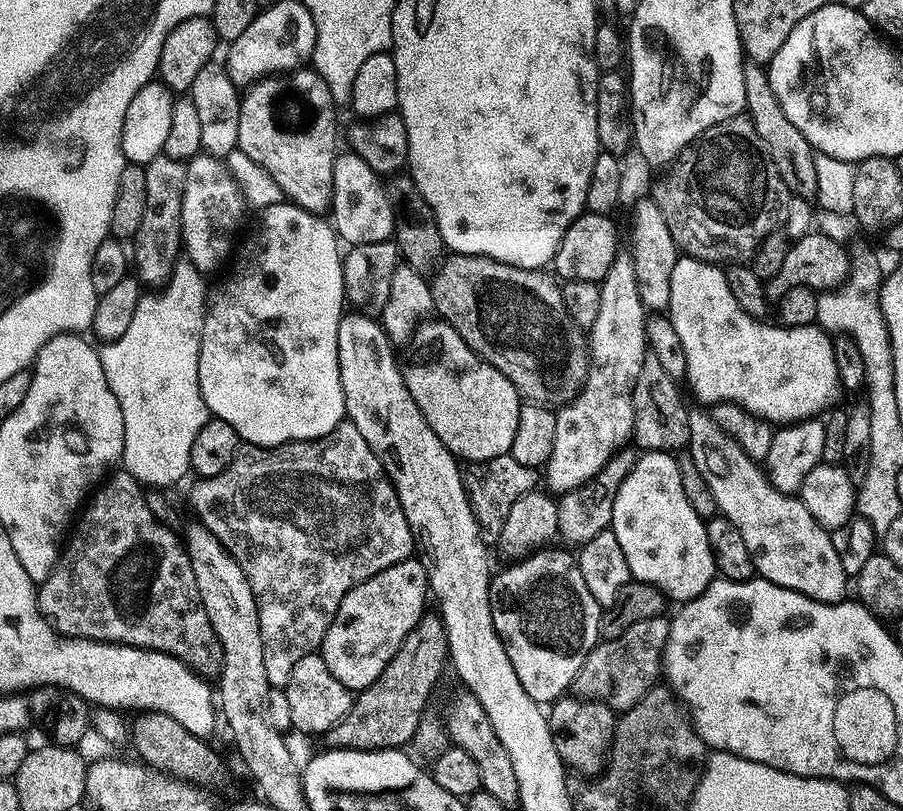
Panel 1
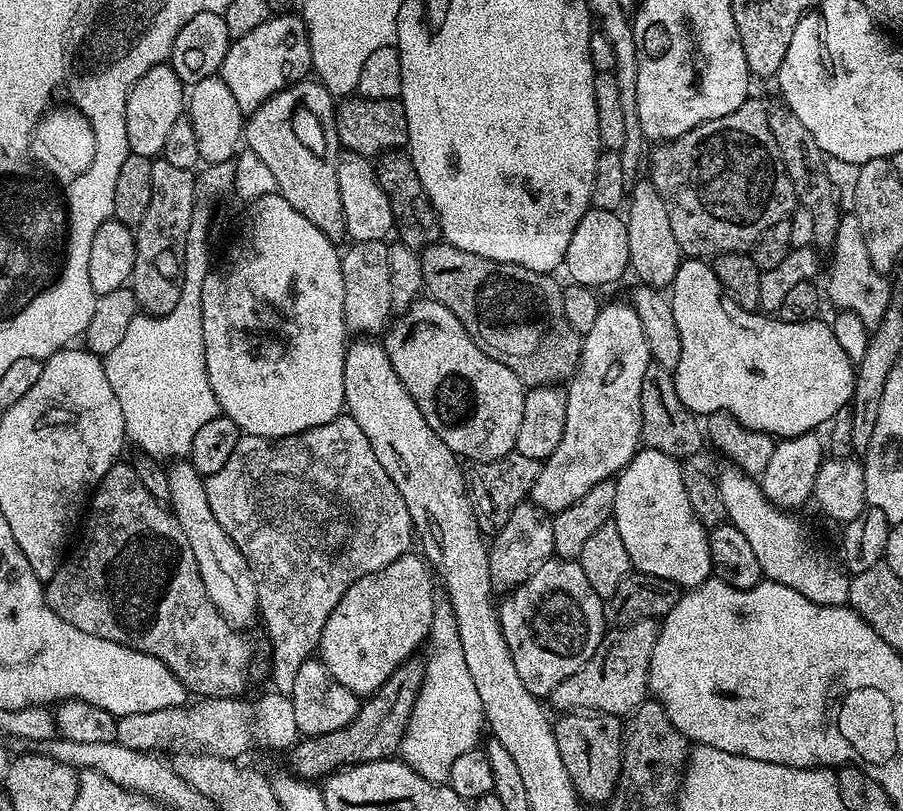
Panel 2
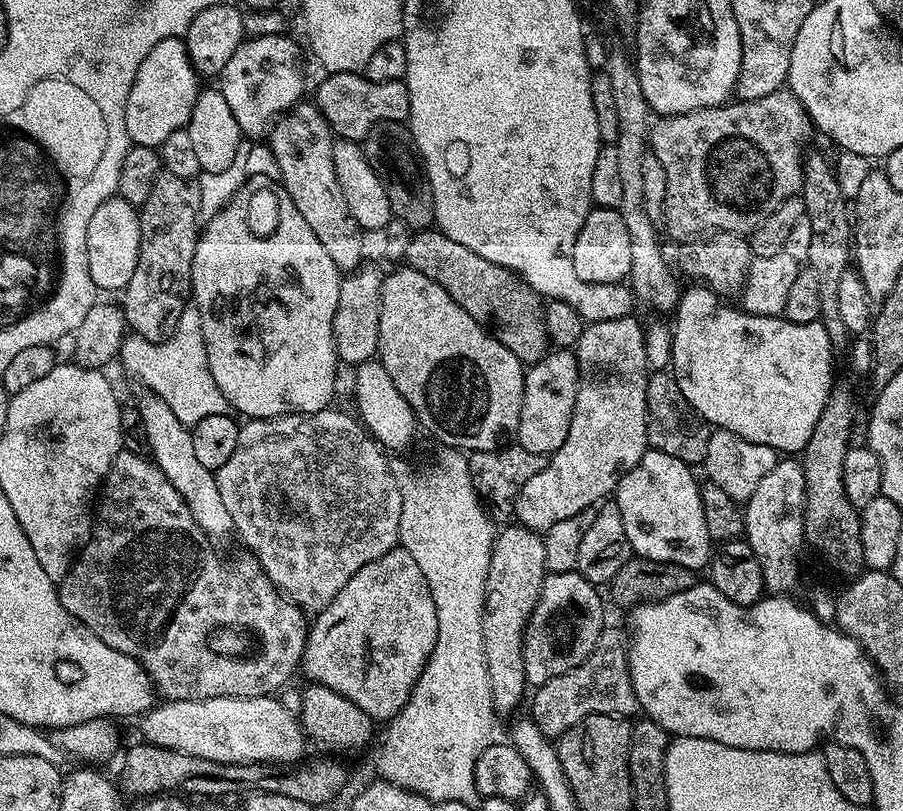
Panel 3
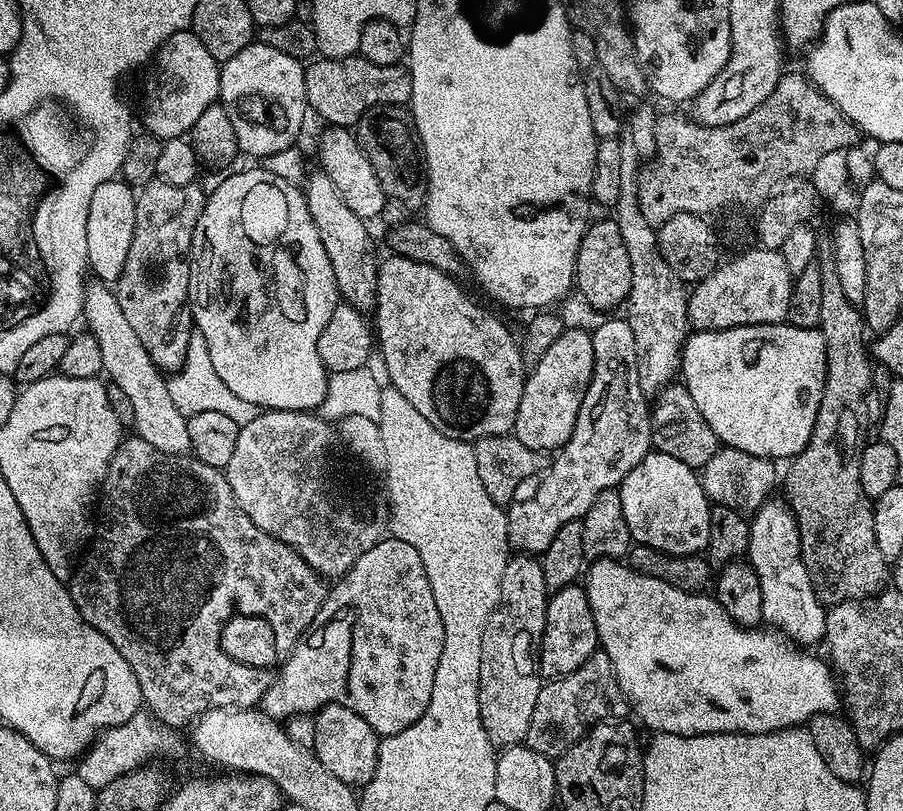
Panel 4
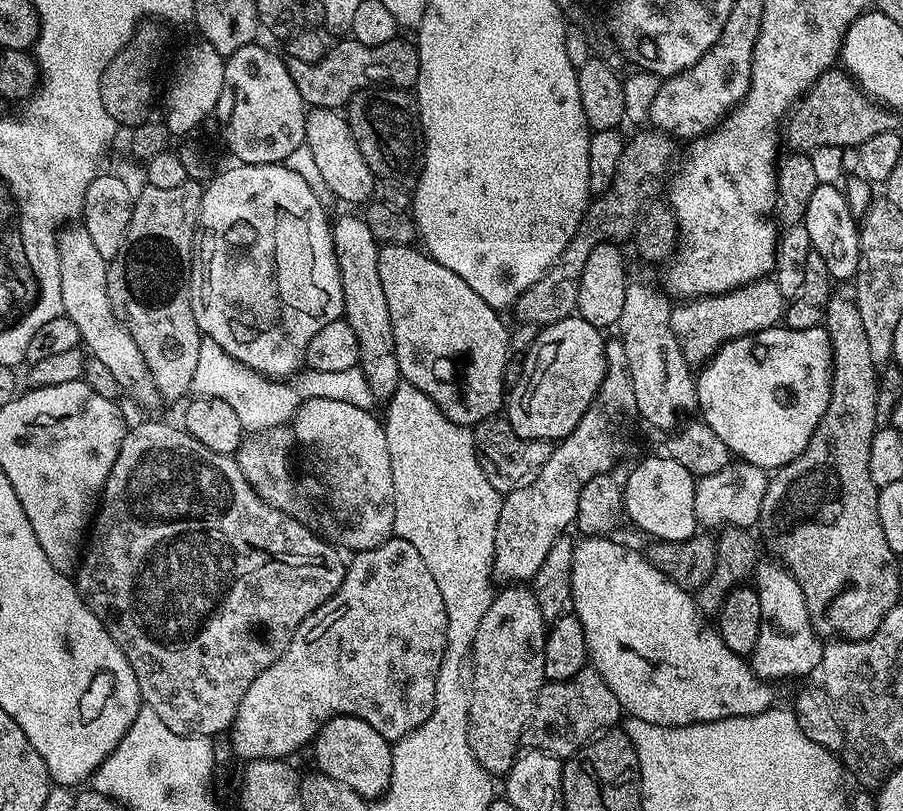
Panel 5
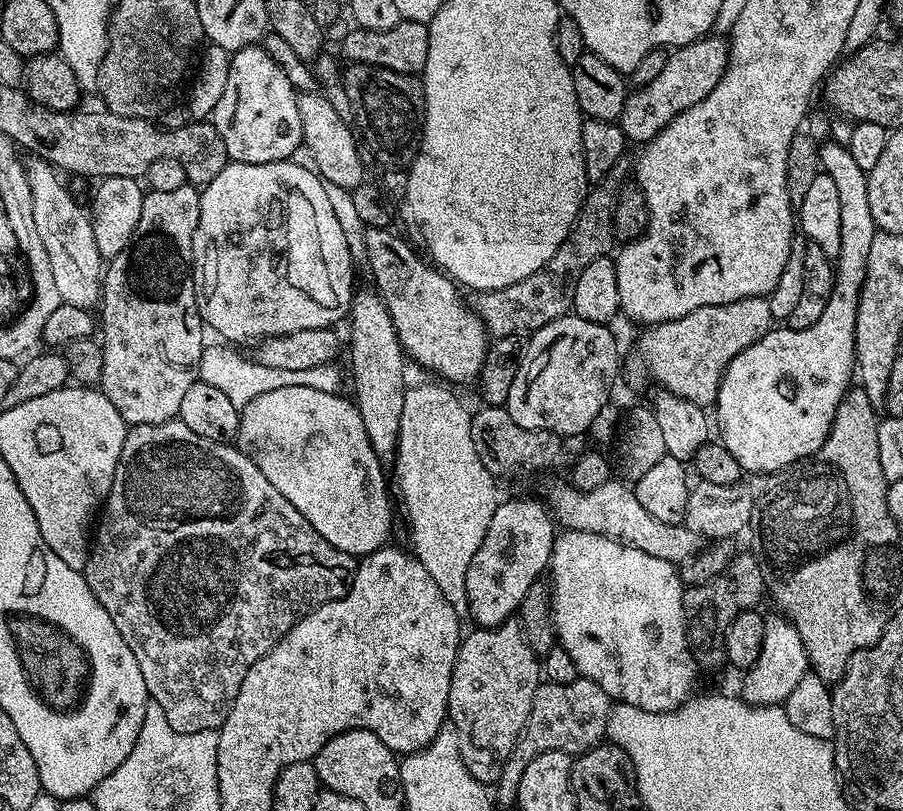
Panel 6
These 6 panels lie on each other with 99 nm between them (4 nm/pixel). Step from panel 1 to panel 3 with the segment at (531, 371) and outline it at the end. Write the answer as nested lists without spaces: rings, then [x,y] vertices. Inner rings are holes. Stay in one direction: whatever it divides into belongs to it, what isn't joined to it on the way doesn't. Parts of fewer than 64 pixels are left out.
[[[435,227],[416,230],[409,235],[404,260],[407,267],[426,274],[426,278],[434,278],[434,282],[438,282],[438,286],[442,286],[442,290],[446,290],[446,294],[450,294],[450,298],[454,298],[454,302],[470,314],[470,318],[489,329],[493,336],[500,339],[502,346],[506,346],[506,350],[510,350],[510,354],[514,354],[525,366],[538,363],[549,351],[550,341],[544,321],[545,301],[515,272],[482,258],[482,254],[474,254],[474,250],[462,246],[462,242],[454,242],[454,238]]]

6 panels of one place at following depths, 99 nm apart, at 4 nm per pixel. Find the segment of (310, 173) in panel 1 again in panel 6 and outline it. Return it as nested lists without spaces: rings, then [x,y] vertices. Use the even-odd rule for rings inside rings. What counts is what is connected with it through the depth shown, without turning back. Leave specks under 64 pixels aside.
[[[357,291],[352,298],[350,321],[352,320],[352,372],[350,368],[350,388],[354,395],[354,403],[362,414],[362,422],[366,422],[366,434],[370,437],[372,449],[380,455],[381,461],[392,462],[396,459],[398,434],[402,422],[402,398],[406,381],[404,381],[404,364],[406,353],[400,345],[398,334],[394,330],[394,322],[390,318],[390,310],[384,305],[383,295],[376,292]]]

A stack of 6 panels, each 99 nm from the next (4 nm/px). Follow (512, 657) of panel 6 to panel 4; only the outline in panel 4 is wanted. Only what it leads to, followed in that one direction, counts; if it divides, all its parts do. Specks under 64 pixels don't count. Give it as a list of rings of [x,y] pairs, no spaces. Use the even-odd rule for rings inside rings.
[[[516,554],[506,562],[506,568],[502,570],[502,586],[500,587],[500,601],[498,606],[492,609],[490,618],[486,622],[486,630],[482,634],[482,670],[480,671],[480,689],[478,690],[478,706],[482,714],[482,726],[486,730],[486,734],[490,738],[490,742],[494,746],[511,746],[514,744],[523,744],[528,739],[528,731],[530,730],[530,714],[534,714],[534,706],[538,702],[538,690],[542,683],[538,660],[534,653],[537,651],[540,639],[544,633],[544,619],[546,618],[546,606],[550,589],[546,586],[544,575],[542,574],[542,566],[539,559],[532,554]]]

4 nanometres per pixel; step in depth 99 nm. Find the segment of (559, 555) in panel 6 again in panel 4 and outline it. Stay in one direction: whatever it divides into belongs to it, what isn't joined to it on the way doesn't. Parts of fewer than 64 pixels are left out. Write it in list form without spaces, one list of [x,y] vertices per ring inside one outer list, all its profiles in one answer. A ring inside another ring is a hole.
[[[592,560],[586,568],[586,579],[582,587],[588,596],[590,610],[594,614],[594,626],[599,647],[610,658],[610,666],[614,666],[614,674],[622,694],[628,699],[629,705],[640,715],[640,720],[646,727],[652,728],[653,733],[665,732],[666,734],[678,734],[679,736],[701,736],[702,734],[714,734],[715,732],[741,732],[742,734],[770,734],[780,732],[784,728],[799,728],[807,725],[812,717],[823,712],[836,712],[842,704],[842,693],[838,687],[837,677],[833,669],[827,663],[824,664],[816,656],[811,656],[811,651],[797,646],[784,635],[783,632],[765,630],[763,627],[744,628],[736,624],[722,610],[722,606],[716,601],[715,595],[697,594],[695,592],[683,592],[666,582],[662,582],[653,576],[647,576],[641,572],[635,572],[627,563],[620,560]]]

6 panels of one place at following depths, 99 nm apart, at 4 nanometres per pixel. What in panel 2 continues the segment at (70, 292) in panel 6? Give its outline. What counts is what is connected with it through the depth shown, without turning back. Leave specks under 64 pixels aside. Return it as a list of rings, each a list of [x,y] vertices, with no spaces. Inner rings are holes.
[[[184,458],[177,459],[167,473],[170,484],[167,503],[182,526],[182,534],[186,534],[186,542],[190,542],[190,550],[194,550],[194,562],[198,562],[198,574],[202,574],[207,603],[222,614],[226,623],[240,630],[247,629],[247,624],[258,620],[258,590],[254,574],[242,550],[234,546],[230,534],[226,534],[218,518],[214,518],[214,510],[210,510],[210,502],[206,502],[205,477],[197,474],[191,462]]]

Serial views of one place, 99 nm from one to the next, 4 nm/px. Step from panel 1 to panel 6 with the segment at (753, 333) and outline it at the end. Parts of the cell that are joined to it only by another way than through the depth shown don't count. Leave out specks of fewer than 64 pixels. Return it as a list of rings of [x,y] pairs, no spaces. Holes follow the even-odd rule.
[[[833,292],[822,318],[806,330],[787,326],[773,327],[758,342],[746,346],[726,366],[716,391],[714,424],[720,427],[719,443],[734,454],[741,469],[771,474],[781,472],[788,464],[806,458],[826,442],[826,434],[834,422],[834,414],[854,380],[856,367],[856,298],[857,293]]]

